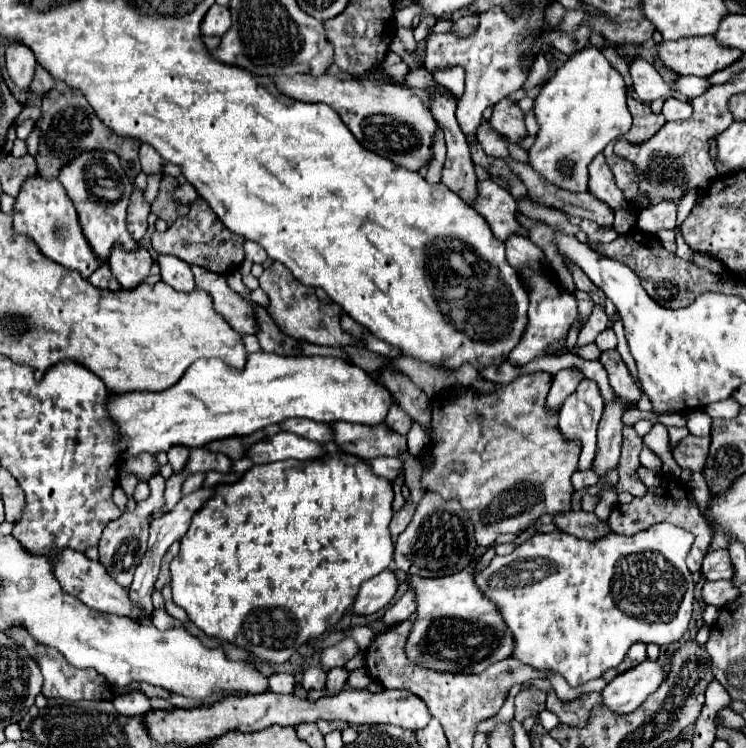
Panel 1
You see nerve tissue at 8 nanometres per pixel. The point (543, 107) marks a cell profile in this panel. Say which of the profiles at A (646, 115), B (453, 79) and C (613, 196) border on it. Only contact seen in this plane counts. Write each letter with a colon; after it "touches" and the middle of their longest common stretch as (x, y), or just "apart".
A: touches (630, 114)
B: apart
C: touches (588, 168)

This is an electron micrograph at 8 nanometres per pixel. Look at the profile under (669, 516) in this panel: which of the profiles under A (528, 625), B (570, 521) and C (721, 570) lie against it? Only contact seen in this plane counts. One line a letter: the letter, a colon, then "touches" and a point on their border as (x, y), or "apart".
A: touches (668, 523)
B: touches (609, 527)
C: touches (702, 559)

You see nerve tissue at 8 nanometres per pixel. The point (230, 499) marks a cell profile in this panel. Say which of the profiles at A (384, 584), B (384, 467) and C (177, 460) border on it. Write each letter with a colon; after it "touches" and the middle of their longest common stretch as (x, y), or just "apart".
A: touches (364, 581)
B: touches (379, 475)
C: apart

